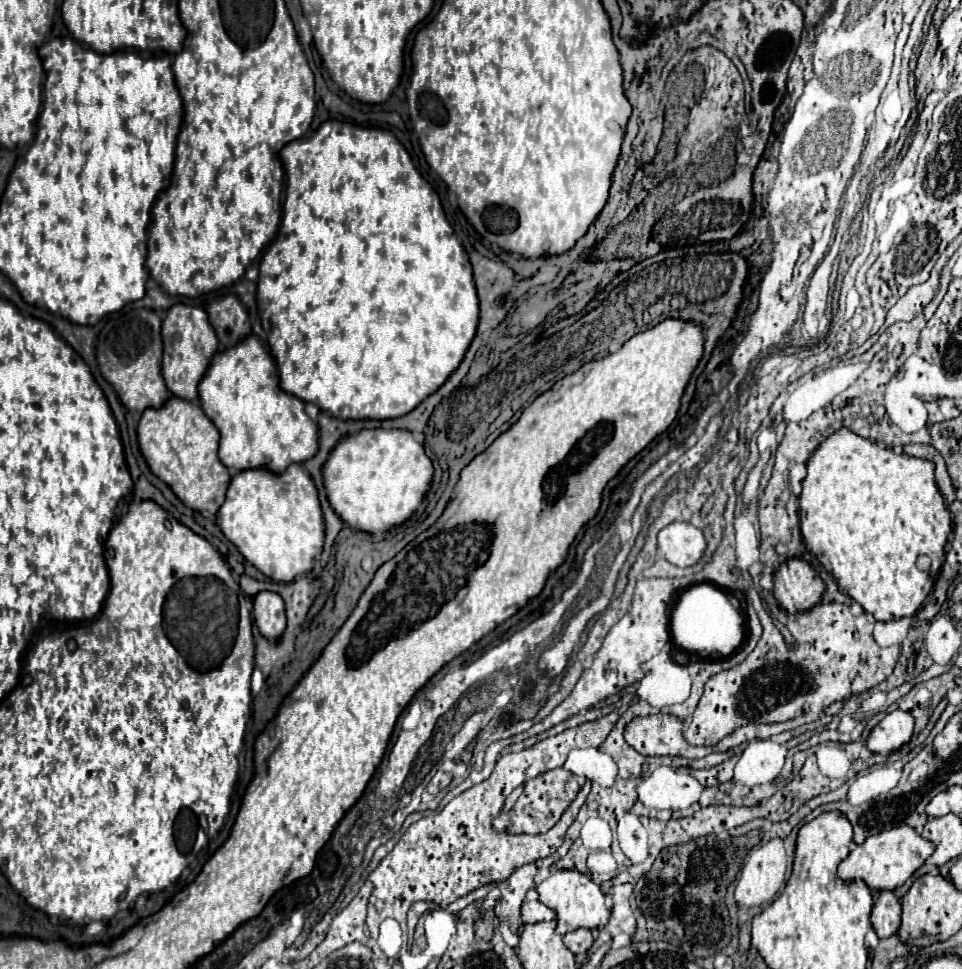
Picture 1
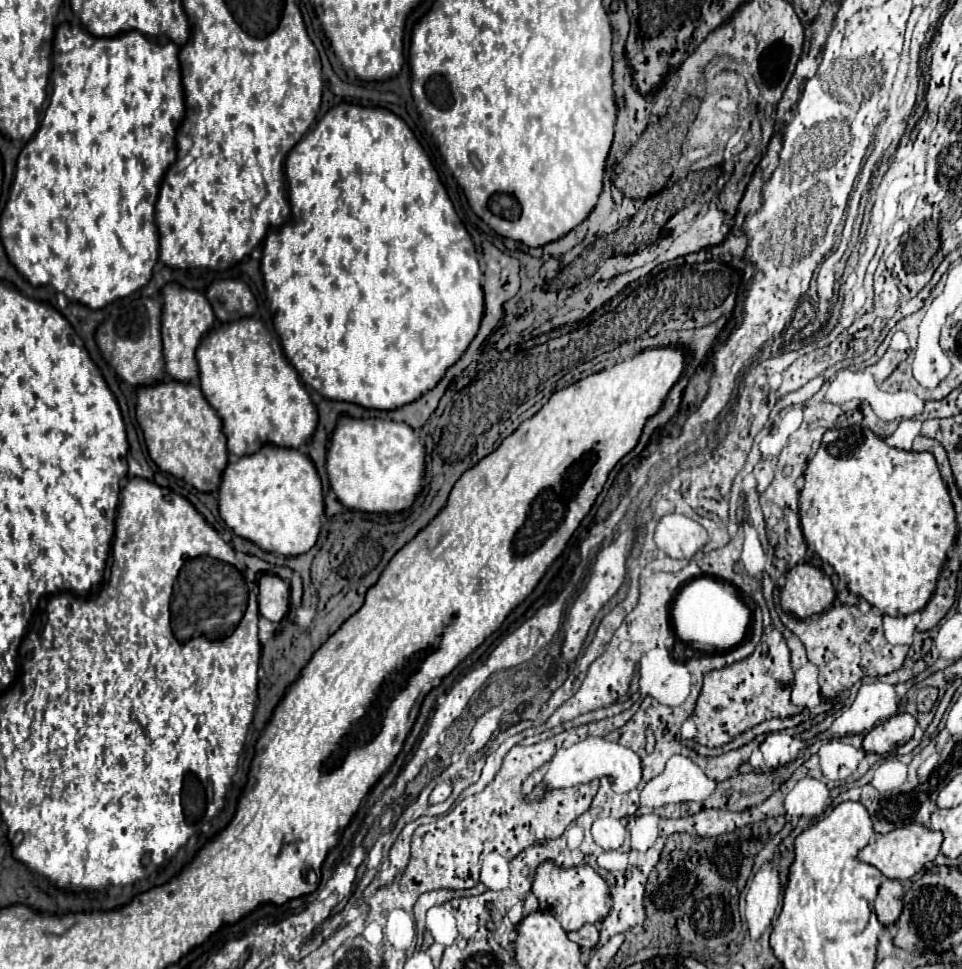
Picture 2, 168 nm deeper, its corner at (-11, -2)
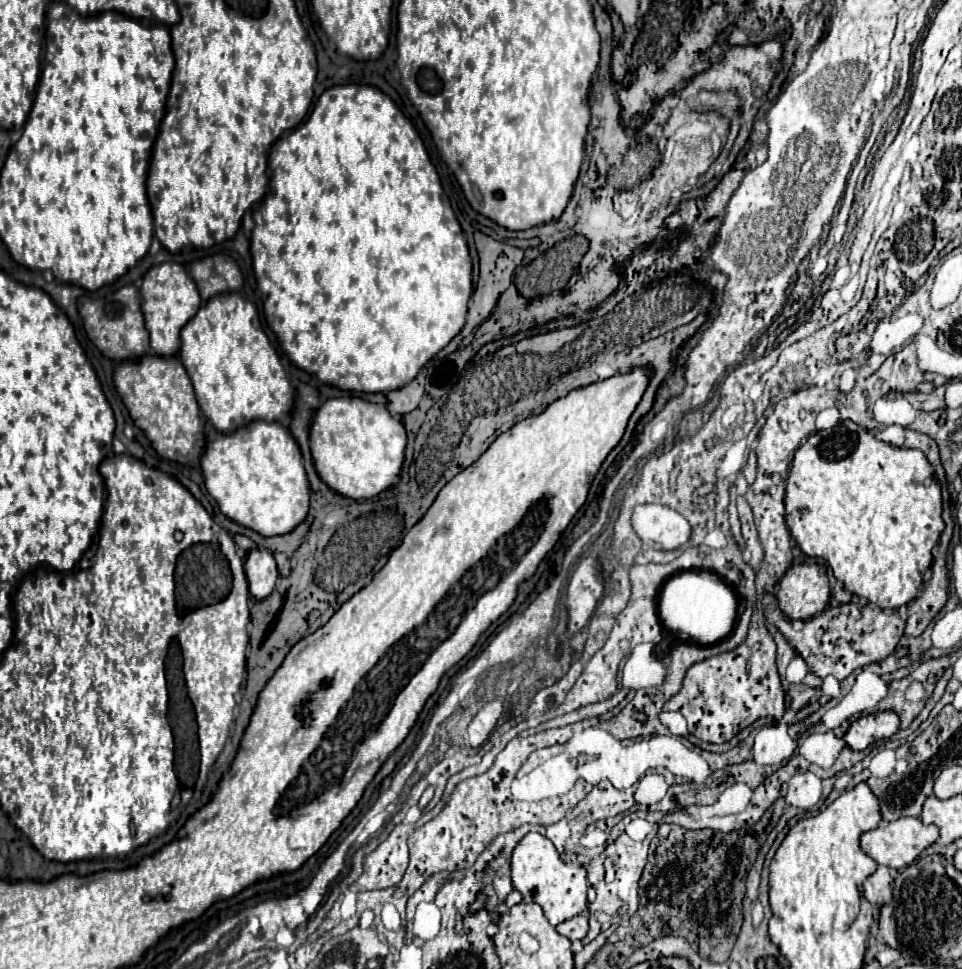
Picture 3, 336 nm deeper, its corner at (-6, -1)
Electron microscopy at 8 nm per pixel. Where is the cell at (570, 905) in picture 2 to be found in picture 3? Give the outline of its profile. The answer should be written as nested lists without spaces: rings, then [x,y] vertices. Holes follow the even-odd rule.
[[[527,833],[511,855],[511,883],[523,895],[525,903],[537,903],[551,925],[567,921],[587,911],[587,871],[577,863],[567,863],[559,857],[555,845],[541,833]]]

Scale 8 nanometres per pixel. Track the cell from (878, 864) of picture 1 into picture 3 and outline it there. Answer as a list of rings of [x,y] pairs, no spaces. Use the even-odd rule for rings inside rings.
[[[901,817],[897,821],[891,821],[887,825],[879,825],[877,829],[871,829],[861,835],[861,849],[873,857],[879,865],[887,865],[891,869],[903,869],[909,863],[915,861],[915,857],[929,845],[933,845],[939,839],[937,825],[923,825],[917,817]]]

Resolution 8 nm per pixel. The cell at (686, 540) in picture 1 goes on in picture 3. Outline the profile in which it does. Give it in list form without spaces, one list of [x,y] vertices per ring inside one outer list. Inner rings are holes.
[[[657,503],[635,505],[631,525],[643,545],[661,551],[685,545],[691,535],[691,525],[683,515]]]

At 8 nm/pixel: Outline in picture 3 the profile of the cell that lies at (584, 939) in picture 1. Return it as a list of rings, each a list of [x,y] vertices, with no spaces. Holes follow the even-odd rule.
[[[577,915],[577,917],[571,917],[569,921],[563,921],[561,925],[555,927],[557,933],[565,935],[567,939],[575,941],[575,939],[583,939],[587,935],[587,917],[585,915]]]

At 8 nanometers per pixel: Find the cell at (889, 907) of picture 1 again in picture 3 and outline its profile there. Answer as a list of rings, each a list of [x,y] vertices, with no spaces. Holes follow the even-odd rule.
[[[879,865],[877,871],[865,879],[863,897],[871,905],[881,907],[881,905],[891,901],[891,891],[893,891],[893,879],[891,879],[891,873],[889,873],[889,867]]]

